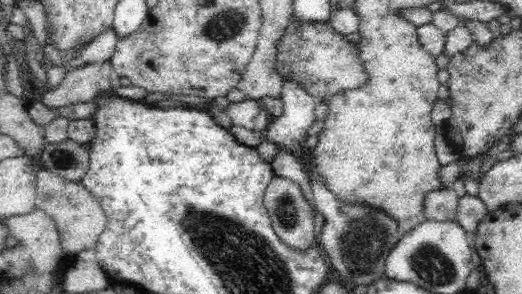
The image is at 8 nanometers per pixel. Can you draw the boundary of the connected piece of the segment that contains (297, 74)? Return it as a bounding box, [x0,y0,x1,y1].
[274,20,369,103]

